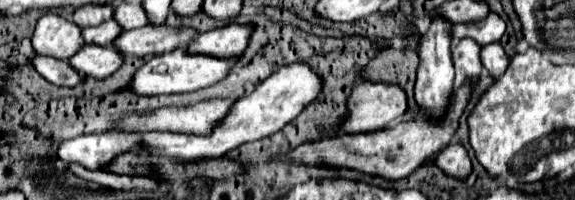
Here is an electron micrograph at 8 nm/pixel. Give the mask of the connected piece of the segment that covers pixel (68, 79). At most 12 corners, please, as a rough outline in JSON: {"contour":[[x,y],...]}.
{"contour":[[35,55],[31,65],[53,85],[75,87],[83,79],[67,61]]}

